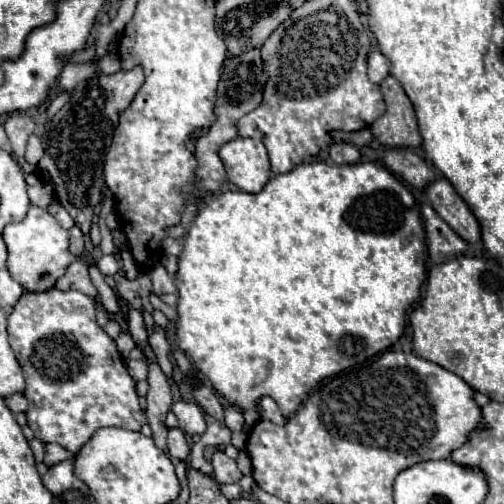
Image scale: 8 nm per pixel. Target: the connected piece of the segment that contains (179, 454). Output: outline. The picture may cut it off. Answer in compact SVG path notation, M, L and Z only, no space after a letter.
M172 428L168 430L168 452L178 458L178 460L186 460L190 454L190 446L188 446L188 438L182 430Z

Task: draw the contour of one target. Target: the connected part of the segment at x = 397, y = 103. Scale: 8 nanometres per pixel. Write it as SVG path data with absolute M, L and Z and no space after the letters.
M388 76L382 84L382 94L386 102L386 114L372 122L370 130L374 138L384 146L398 146L398 148L414 148L422 144L418 124L414 112L410 108L410 100L404 96L402 84Z

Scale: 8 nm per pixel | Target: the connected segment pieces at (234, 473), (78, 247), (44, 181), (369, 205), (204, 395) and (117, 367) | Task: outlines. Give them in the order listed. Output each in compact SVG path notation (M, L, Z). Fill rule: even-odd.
M224 452L212 454L212 468L214 468L214 476L220 484L236 484L242 478L240 468L236 466L236 460L228 458Z
M72 226L68 230L70 234L70 252L72 254L84 254L86 250L86 234L82 234L82 230L78 226Z
M26 174L28 182L28 198L32 206L38 208L48 208L54 202L54 184L46 174Z
M310 162L300 164L288 174L274 176L258 194L242 190L228 190L212 196L206 206L198 212L192 222L184 248L178 258L178 270L174 282L178 288L178 320L176 320L176 342L194 362L196 370L210 380L214 390L240 410L252 410L258 398L270 396L276 400L284 416L296 412L296 408L308 398L310 390L316 388L324 378L334 376L350 366L356 366L378 352L398 342L406 326L406 310L420 298L420 286L426 278L426 230L422 224L420 208L406 186L384 166L376 164L328 164Z
M204 382L202 386L198 386L194 390L194 398L196 398L196 402L202 406L202 410L206 414L210 414L214 420L218 420L220 424L224 424L224 408L222 408L222 404L220 404L220 400L218 400L218 396L212 390L210 384Z
M56 288L44 294L26 292L8 316L8 340L26 378L24 396L28 398L28 426L40 442L60 444L76 456L102 426L140 430L146 424L146 412L138 404L136 382L128 374L116 342L98 326L94 304L86 294L78 290L62 292Z

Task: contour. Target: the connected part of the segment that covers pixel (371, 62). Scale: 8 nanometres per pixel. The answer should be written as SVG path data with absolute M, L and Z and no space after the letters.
M370 52L368 54L368 78L374 84L380 84L388 72L390 72L390 60L382 52Z

